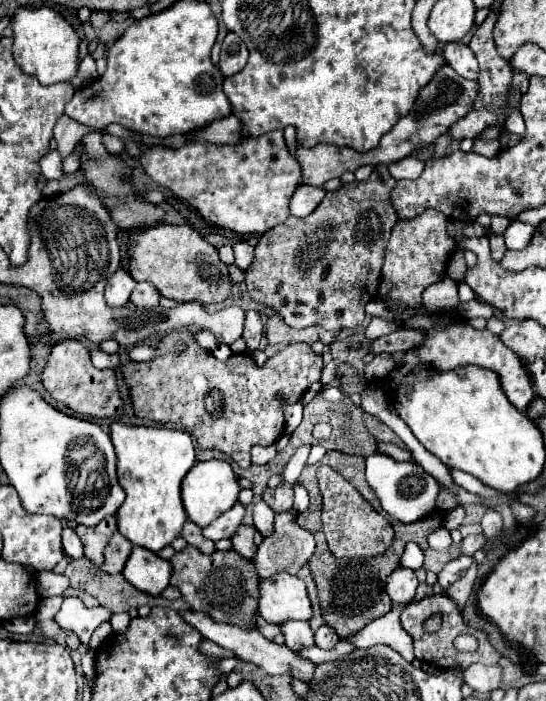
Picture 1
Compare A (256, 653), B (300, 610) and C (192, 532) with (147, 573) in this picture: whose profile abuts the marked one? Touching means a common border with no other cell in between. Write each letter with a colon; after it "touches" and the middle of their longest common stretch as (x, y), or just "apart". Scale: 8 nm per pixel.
A: apart
B: apart
C: apart

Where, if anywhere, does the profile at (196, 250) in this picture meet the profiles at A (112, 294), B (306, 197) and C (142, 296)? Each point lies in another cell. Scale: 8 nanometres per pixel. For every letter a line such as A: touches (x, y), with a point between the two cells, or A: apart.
A: touches (131, 276)
B: apart
C: touches (152, 284)

